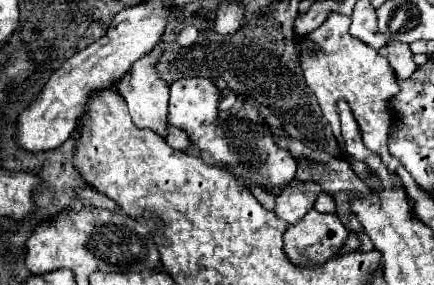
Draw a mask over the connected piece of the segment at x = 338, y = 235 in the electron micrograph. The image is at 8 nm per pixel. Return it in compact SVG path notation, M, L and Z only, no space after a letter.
M309 210L299 222L291 224L283 234L283 252L287 260L295 266L319 266L331 260L341 246L345 244L349 230L341 224L337 214L321 214L317 210Z

